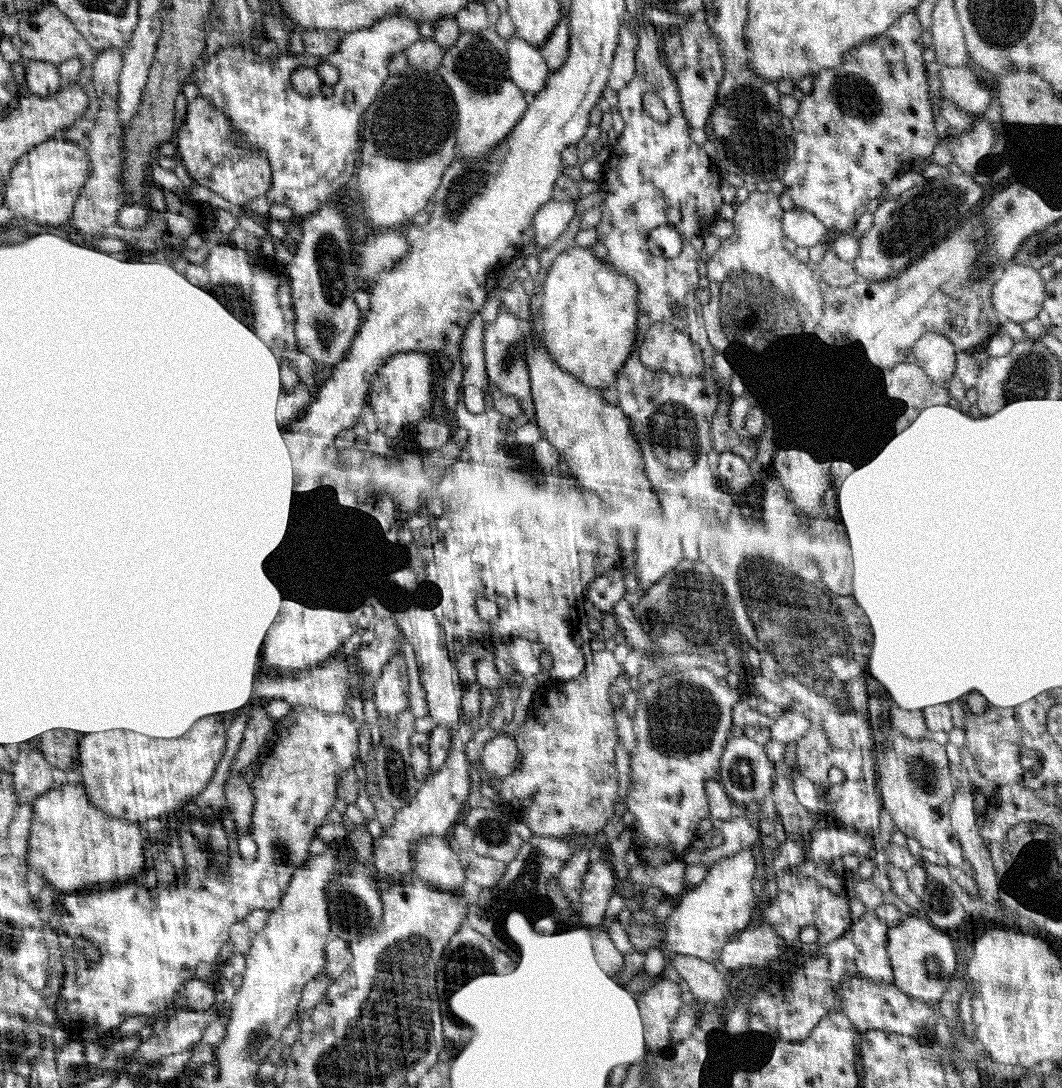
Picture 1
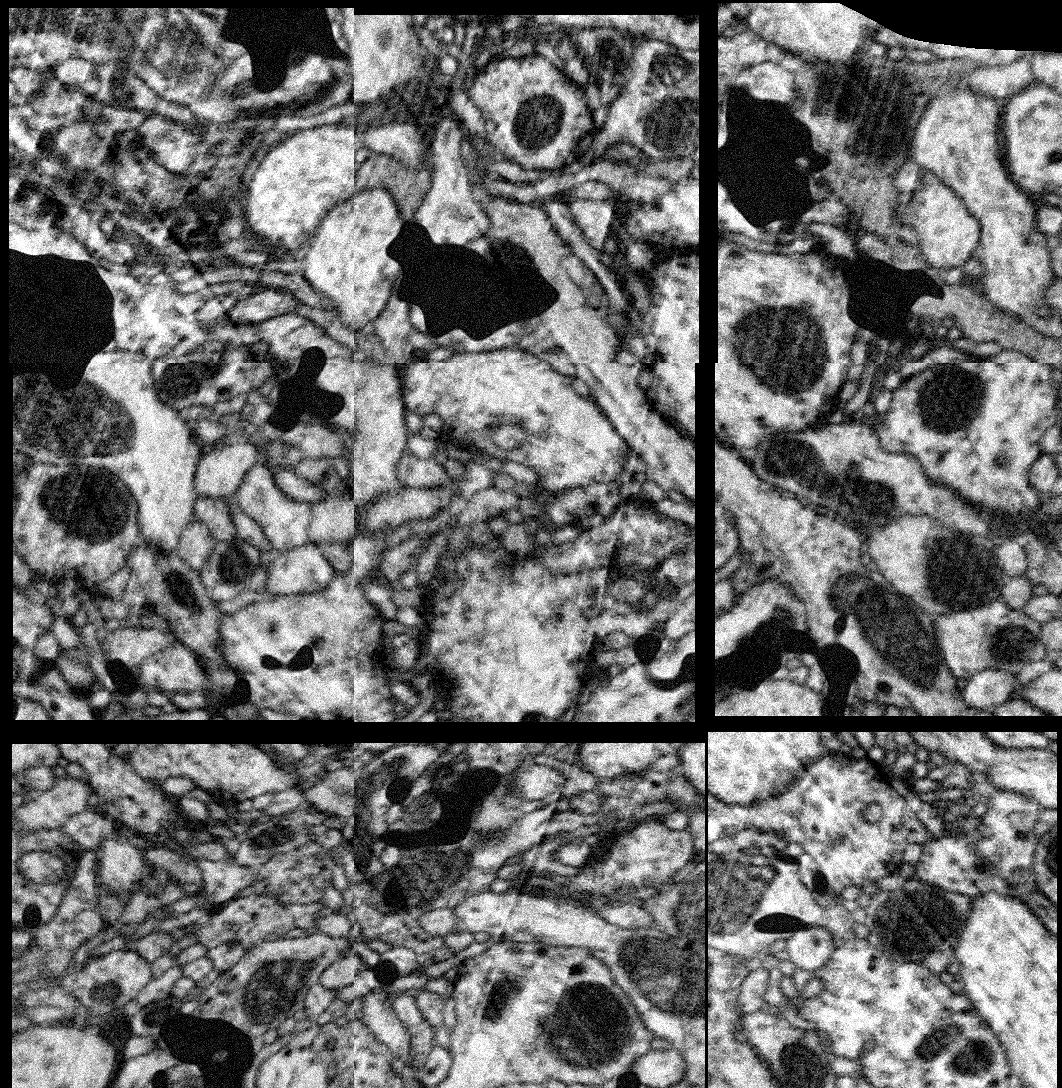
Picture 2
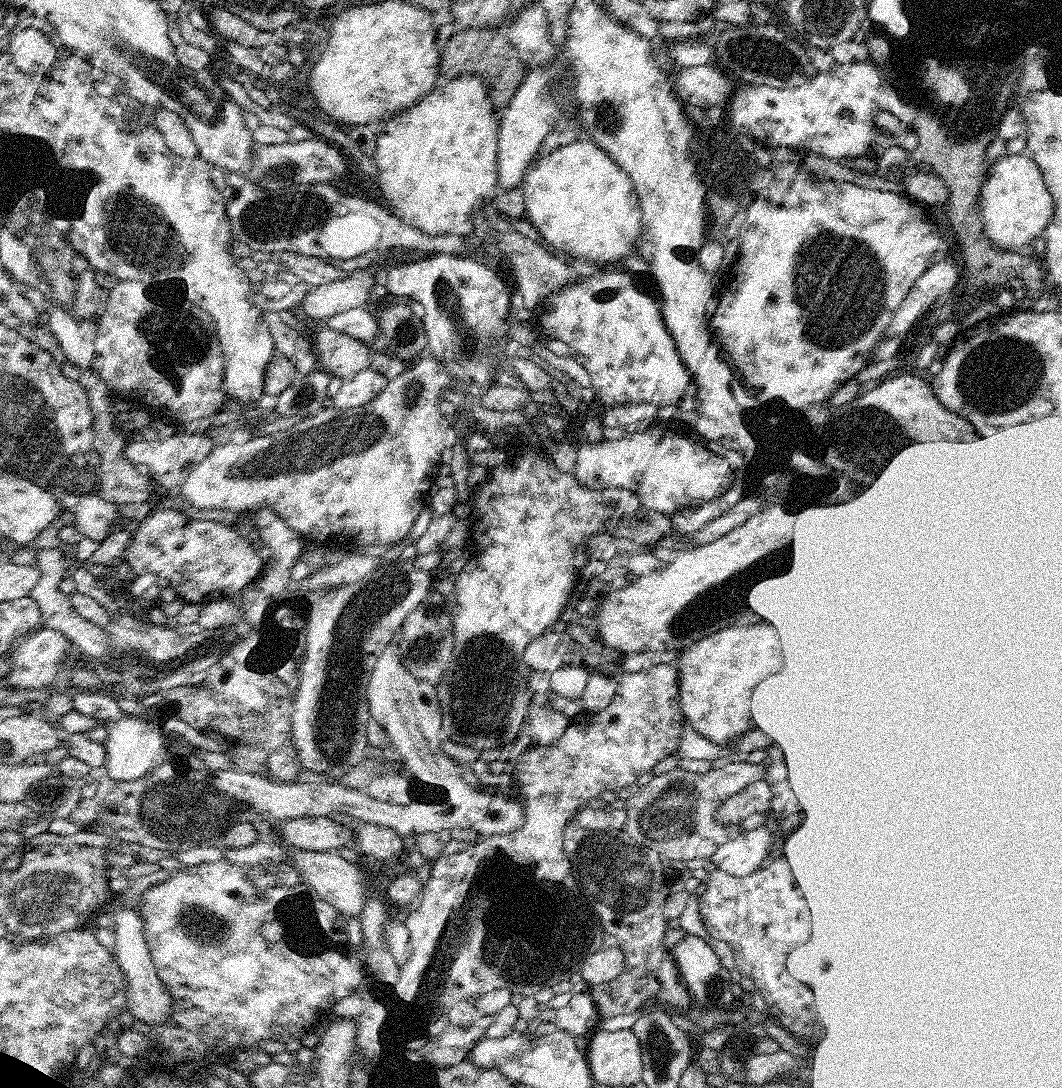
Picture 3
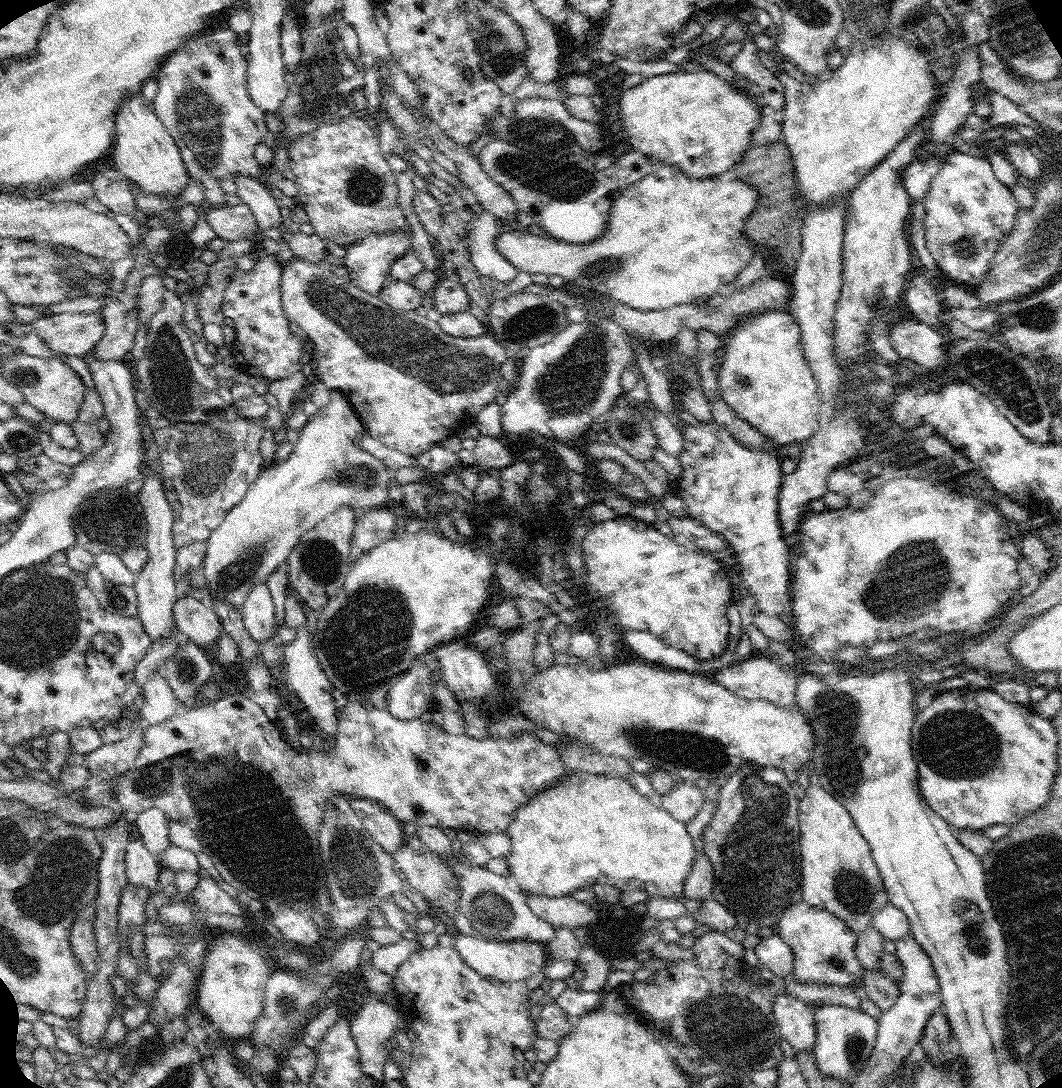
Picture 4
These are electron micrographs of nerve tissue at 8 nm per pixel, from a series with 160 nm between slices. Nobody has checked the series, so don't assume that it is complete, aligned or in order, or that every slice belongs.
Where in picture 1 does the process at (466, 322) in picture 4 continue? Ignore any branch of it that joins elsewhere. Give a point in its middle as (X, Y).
(499, 755)

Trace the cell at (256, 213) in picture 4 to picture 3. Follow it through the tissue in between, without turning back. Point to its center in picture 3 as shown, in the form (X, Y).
(174, 459)

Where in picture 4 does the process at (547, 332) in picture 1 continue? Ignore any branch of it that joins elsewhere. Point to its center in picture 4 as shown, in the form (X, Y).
(607, 821)

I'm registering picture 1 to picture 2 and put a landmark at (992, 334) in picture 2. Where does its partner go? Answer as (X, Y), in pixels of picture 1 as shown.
(166, 111)

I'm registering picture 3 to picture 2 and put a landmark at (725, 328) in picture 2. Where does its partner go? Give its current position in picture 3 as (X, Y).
(787, 248)

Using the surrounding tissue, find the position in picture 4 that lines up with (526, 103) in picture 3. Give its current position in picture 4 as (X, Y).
(794, 240)

